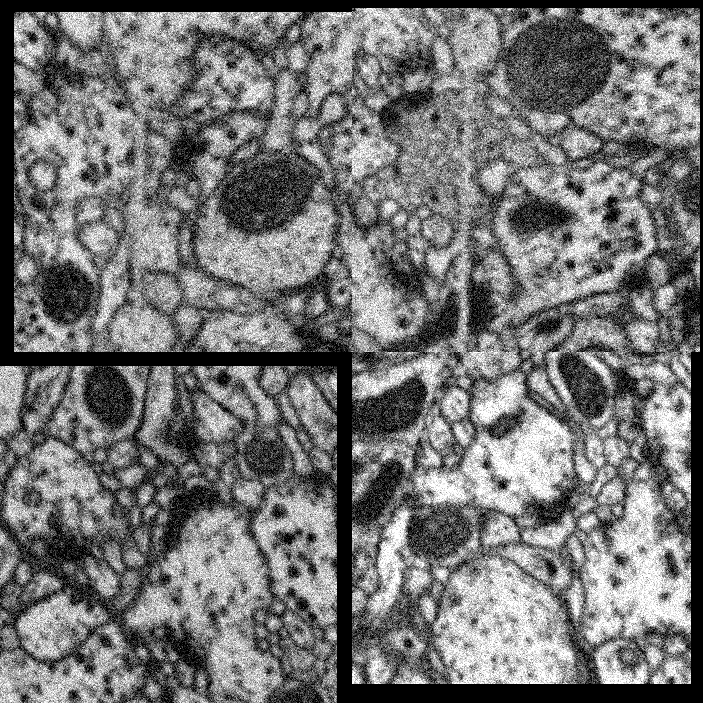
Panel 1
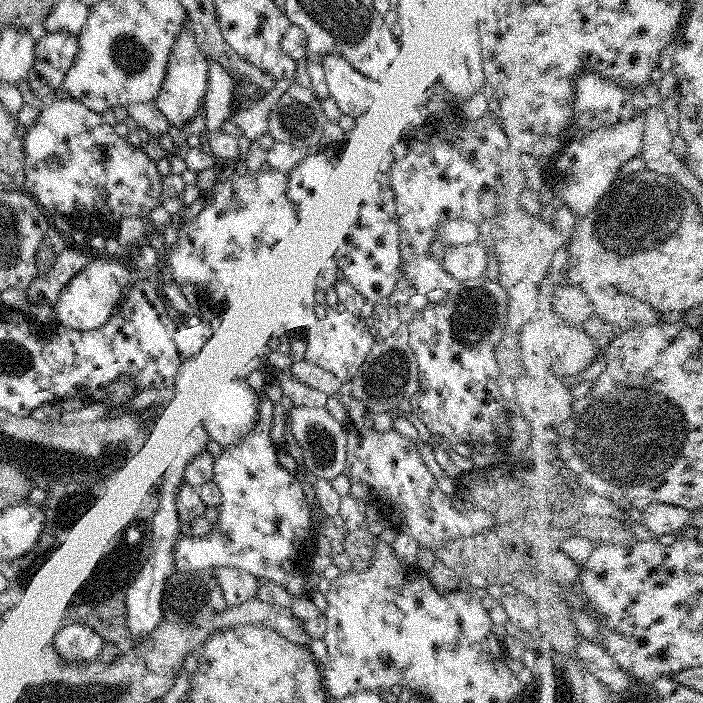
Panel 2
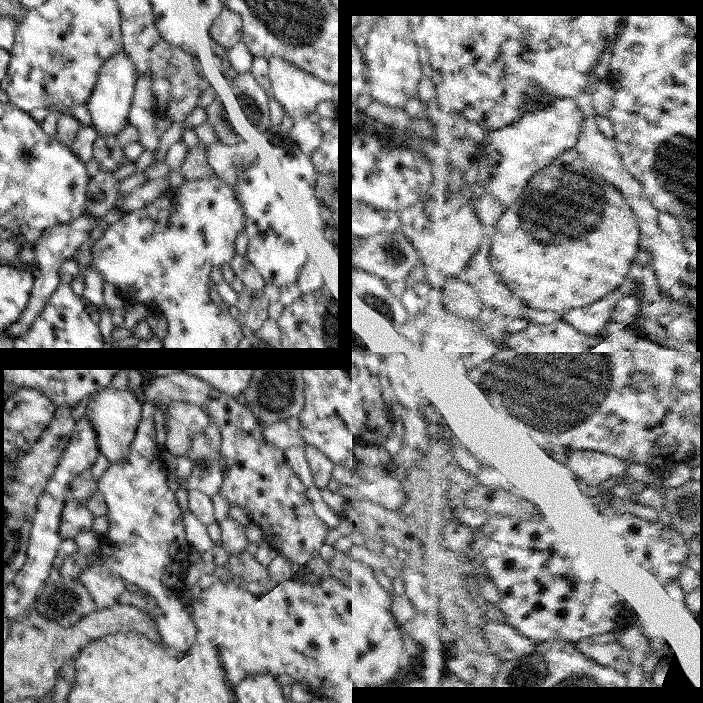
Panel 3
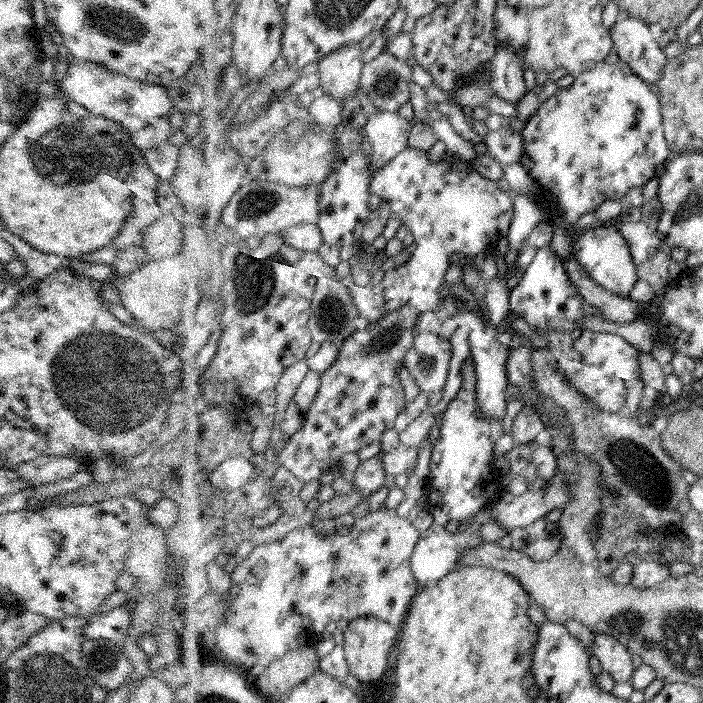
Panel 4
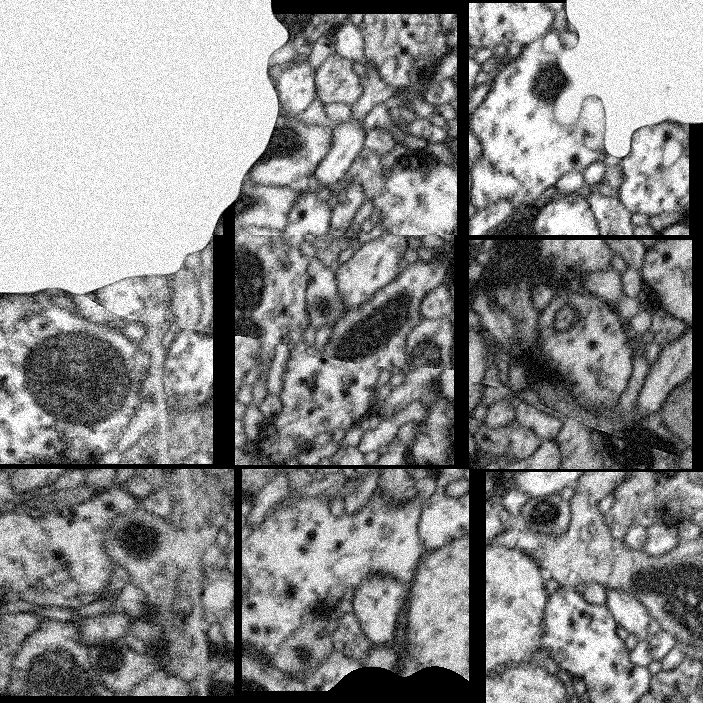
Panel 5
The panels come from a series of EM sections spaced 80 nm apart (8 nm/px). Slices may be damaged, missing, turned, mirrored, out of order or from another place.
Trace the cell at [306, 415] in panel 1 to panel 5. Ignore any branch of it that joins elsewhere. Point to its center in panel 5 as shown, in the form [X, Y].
[296, 86]

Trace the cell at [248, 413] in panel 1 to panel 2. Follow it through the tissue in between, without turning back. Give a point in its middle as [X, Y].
[252, 24]

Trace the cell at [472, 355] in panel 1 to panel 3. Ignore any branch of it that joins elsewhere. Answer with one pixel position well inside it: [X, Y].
[115, 413]

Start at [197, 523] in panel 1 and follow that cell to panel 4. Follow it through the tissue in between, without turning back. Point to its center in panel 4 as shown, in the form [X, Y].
[449, 210]

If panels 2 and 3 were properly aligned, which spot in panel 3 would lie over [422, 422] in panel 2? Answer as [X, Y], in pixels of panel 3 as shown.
[304, 446]

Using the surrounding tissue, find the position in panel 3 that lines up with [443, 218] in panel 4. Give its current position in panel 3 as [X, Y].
[176, 258]

